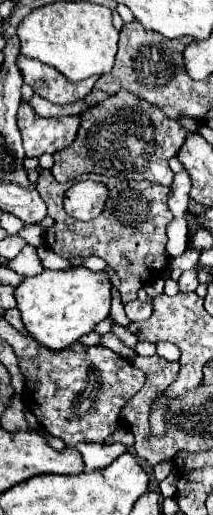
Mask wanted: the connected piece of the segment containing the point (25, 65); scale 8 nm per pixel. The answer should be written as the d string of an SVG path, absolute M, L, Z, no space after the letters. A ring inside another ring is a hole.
M22 54L18 56L18 68L22 72L24 84L32 86L32 90L38 96L42 96L54 104L70 104L70 102L82 100L86 94L90 94L90 90L96 82L96 76L86 78L84 82L70 82L52 66L46 66L46 64L26 58Z

